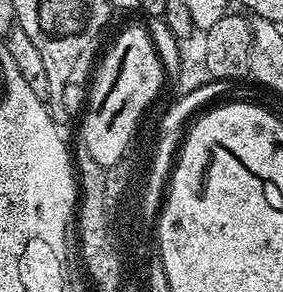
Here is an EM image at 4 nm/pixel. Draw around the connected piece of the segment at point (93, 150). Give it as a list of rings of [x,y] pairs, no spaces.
[[[143,25],[132,26],[129,30],[122,31],[117,36],[116,43],[109,48],[108,55],[106,54],[107,50],[99,59],[98,69],[95,71],[94,81],[86,98],[86,109],[82,114],[82,122],[84,118],[82,144],[98,167],[112,168],[125,157],[123,154],[127,152],[128,145],[136,134],[136,125],[139,124],[140,117],[147,112],[148,105],[159,96],[160,89],[163,88],[164,82],[166,83],[166,75],[151,36]]]

